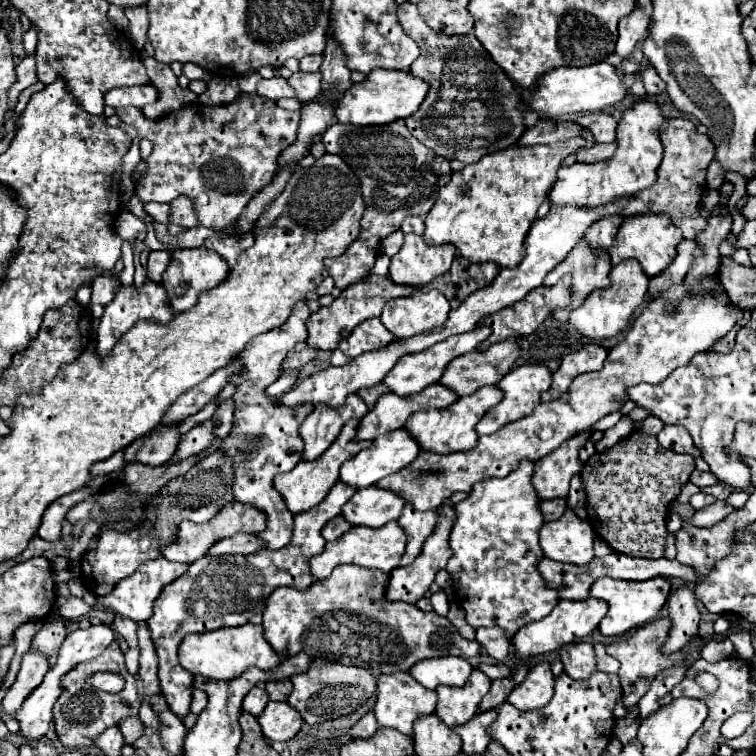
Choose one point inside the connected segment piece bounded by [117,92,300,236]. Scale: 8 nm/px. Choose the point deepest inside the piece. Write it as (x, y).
(221, 156)

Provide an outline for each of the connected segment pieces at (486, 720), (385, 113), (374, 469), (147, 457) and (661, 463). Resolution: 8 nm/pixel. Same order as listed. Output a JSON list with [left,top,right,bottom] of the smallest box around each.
[[454,710,496,754],[336,68,428,126],[338,428,420,488],[124,424,180,466],[580,432,694,558]]

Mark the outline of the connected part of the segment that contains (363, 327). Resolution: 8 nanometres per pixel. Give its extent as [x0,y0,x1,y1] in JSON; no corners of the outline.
[338,318,394,358]

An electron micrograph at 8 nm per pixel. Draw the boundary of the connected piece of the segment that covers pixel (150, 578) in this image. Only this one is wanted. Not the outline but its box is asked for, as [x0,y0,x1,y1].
[96,558,188,622]

